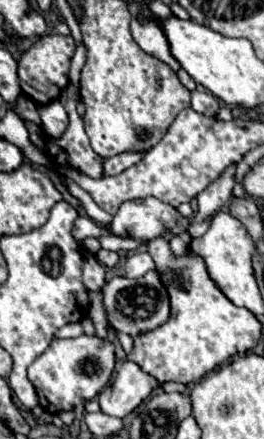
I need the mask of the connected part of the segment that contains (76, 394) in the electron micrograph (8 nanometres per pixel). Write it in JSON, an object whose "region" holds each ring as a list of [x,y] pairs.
{"region":[[[83,335],[75,339],[55,339],[53,345],[29,365],[27,377],[37,389],[39,405],[47,413],[57,415],[61,411],[71,411],[79,403],[97,397],[99,391],[109,383],[113,367],[115,367],[113,345],[97,337]]]}

